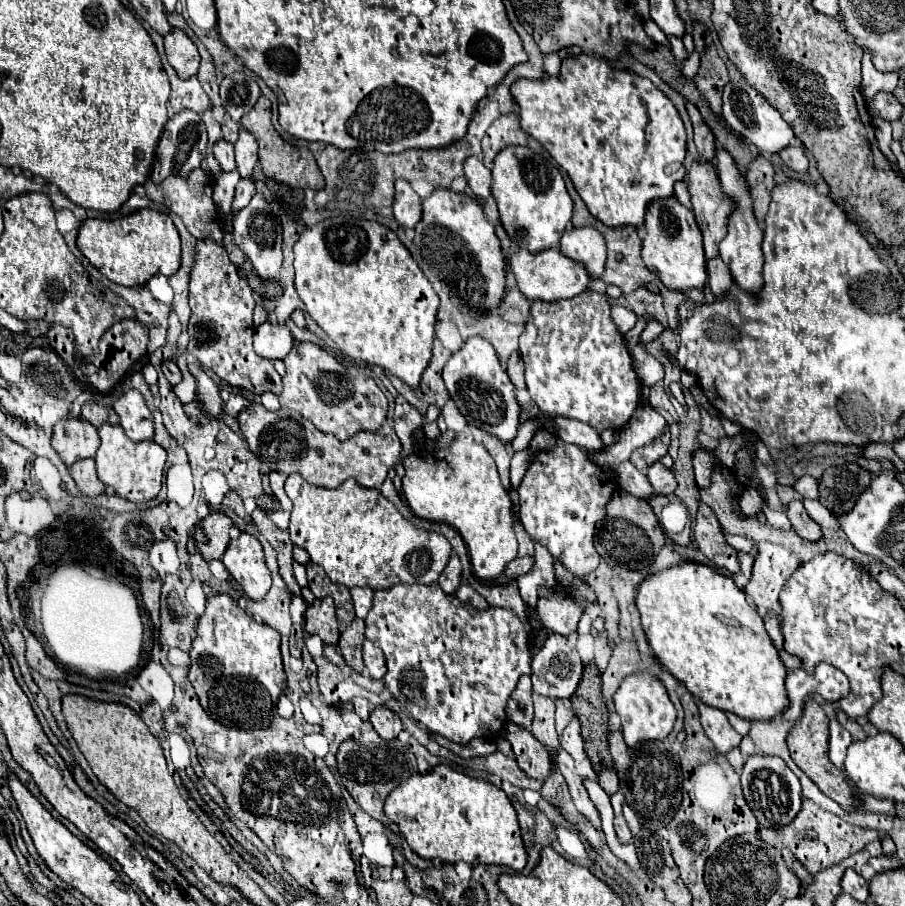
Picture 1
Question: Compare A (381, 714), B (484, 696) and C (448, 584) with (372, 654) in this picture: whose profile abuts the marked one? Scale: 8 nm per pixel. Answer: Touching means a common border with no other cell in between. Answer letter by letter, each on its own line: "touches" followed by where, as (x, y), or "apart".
A: apart
B: touches (383, 655)
C: apart

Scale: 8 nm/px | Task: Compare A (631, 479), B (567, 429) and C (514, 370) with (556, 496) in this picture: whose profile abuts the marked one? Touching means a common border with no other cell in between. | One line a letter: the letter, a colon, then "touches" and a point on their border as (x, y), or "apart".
A: touches (617, 480)
B: touches (571, 443)
C: apart

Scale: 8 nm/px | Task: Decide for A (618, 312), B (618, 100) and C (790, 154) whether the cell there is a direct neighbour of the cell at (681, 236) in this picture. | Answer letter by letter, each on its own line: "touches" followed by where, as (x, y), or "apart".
A: apart
B: touches (651, 202)
C: apart

